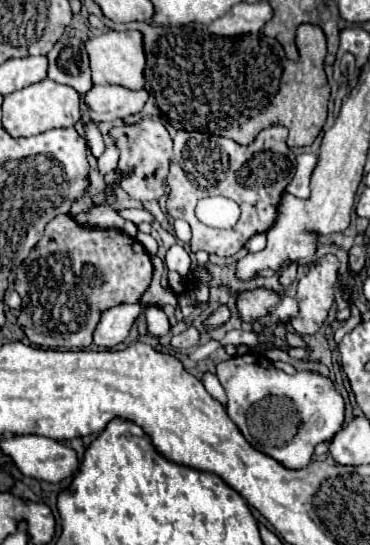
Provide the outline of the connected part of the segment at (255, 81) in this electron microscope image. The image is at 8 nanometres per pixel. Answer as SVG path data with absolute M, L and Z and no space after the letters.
M130 23L126 25L126 29L138 29L144 37L144 51L146 51L146 69L144 69L144 77L148 81L150 87L150 97L154 97L158 109L160 109L160 117L166 119L174 129L184 129L184 131L200 131L200 133L212 133L212 135L220 135L220 137L230 137L234 139L238 145L250 145L256 139L256 133L260 133L260 129L266 129L270 125L284 125L290 135L288 135L288 145L290 147L304 147L304 145L312 145L314 139L318 137L318 133L324 127L326 121L326 107L328 107L328 99L330 99L330 87L326 83L326 75L324 75L324 55L326 55L326 37L322 33L320 27L316 25L300 25L298 27L298 53L300 59L298 63L292 63L286 59L284 49L280 47L280 43L276 39L266 37L264 33L258 35L244 35L244 37L216 37L212 33L208 33L208 29L204 25L186 25L186 27L162 27L162 25L152 25L152 23Z

